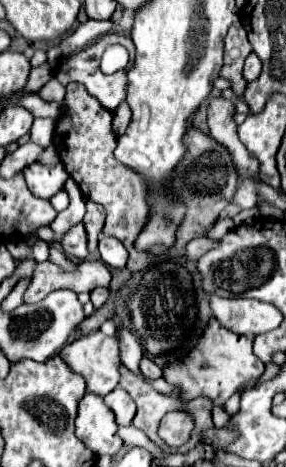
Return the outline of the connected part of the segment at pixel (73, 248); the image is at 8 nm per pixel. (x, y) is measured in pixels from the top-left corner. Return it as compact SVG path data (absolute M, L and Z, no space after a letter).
M75 224L63 238L61 238L61 246L67 258L71 260L87 260L89 250L87 250L87 236L85 236L85 228L83 224Z

